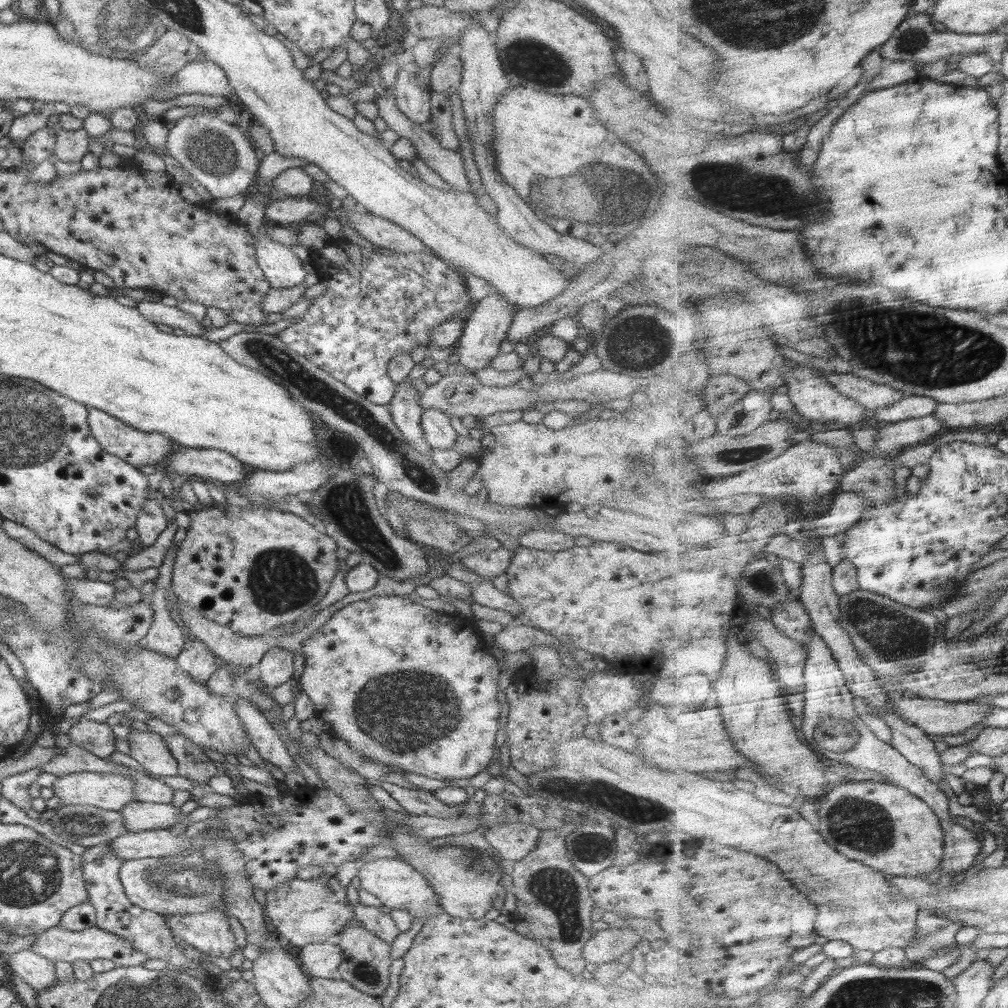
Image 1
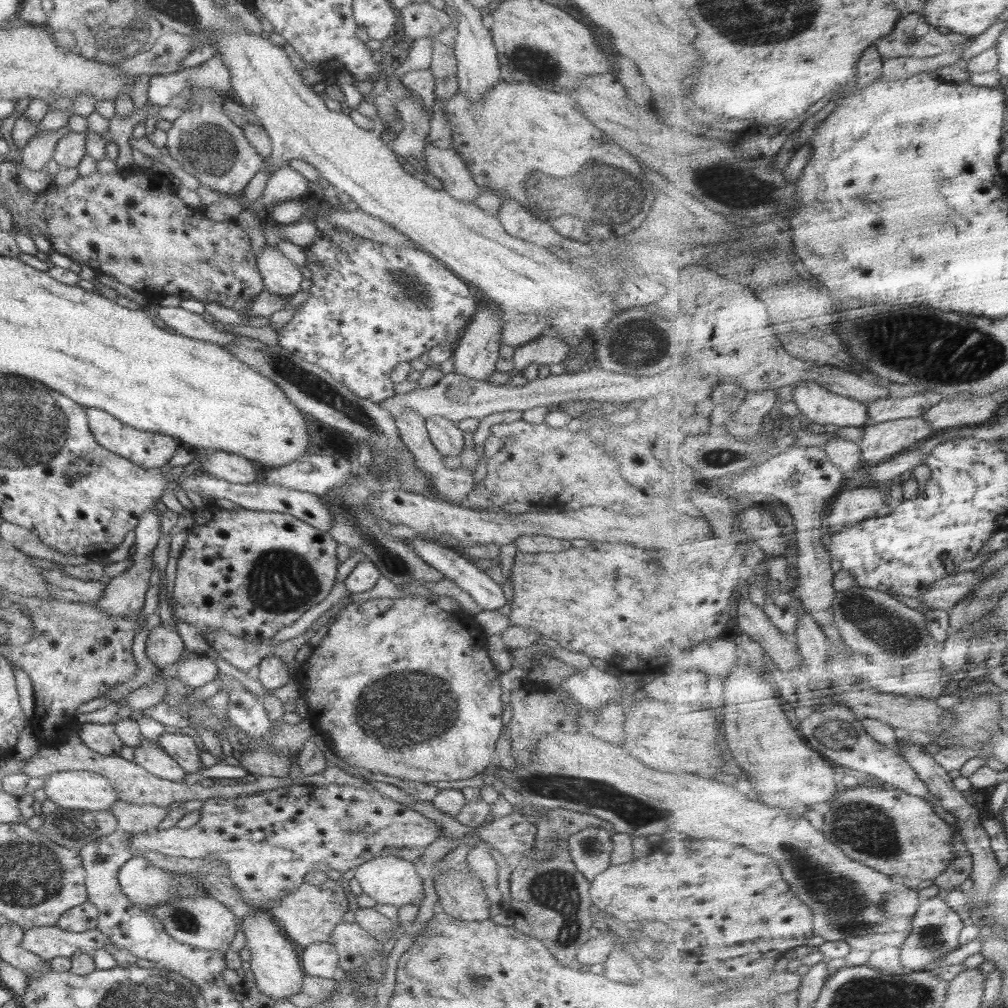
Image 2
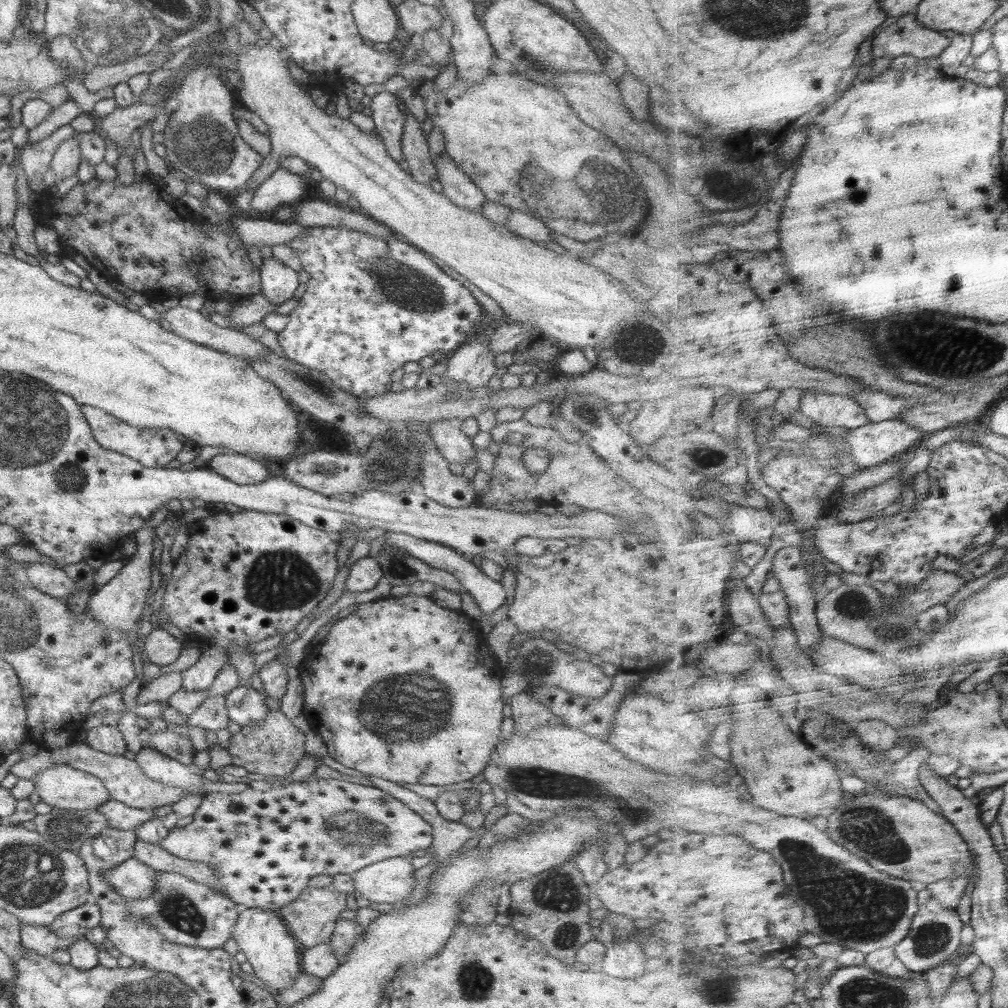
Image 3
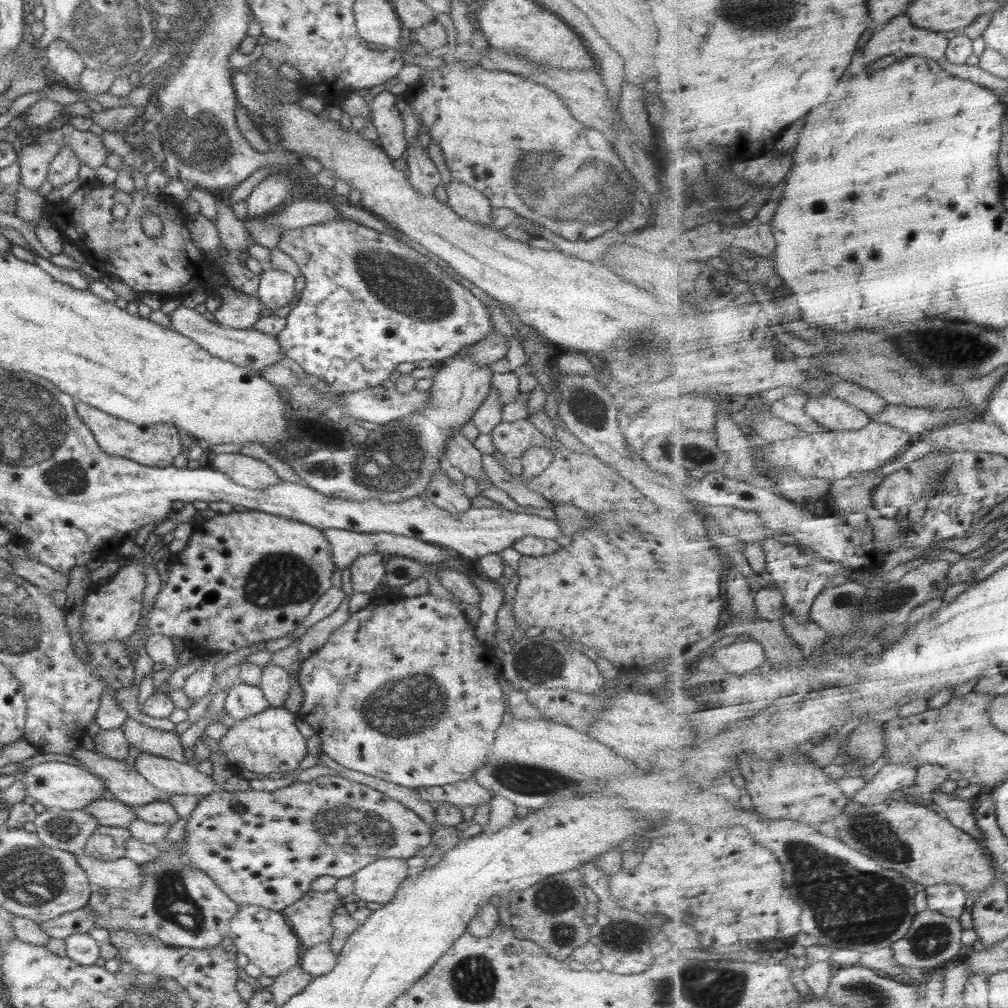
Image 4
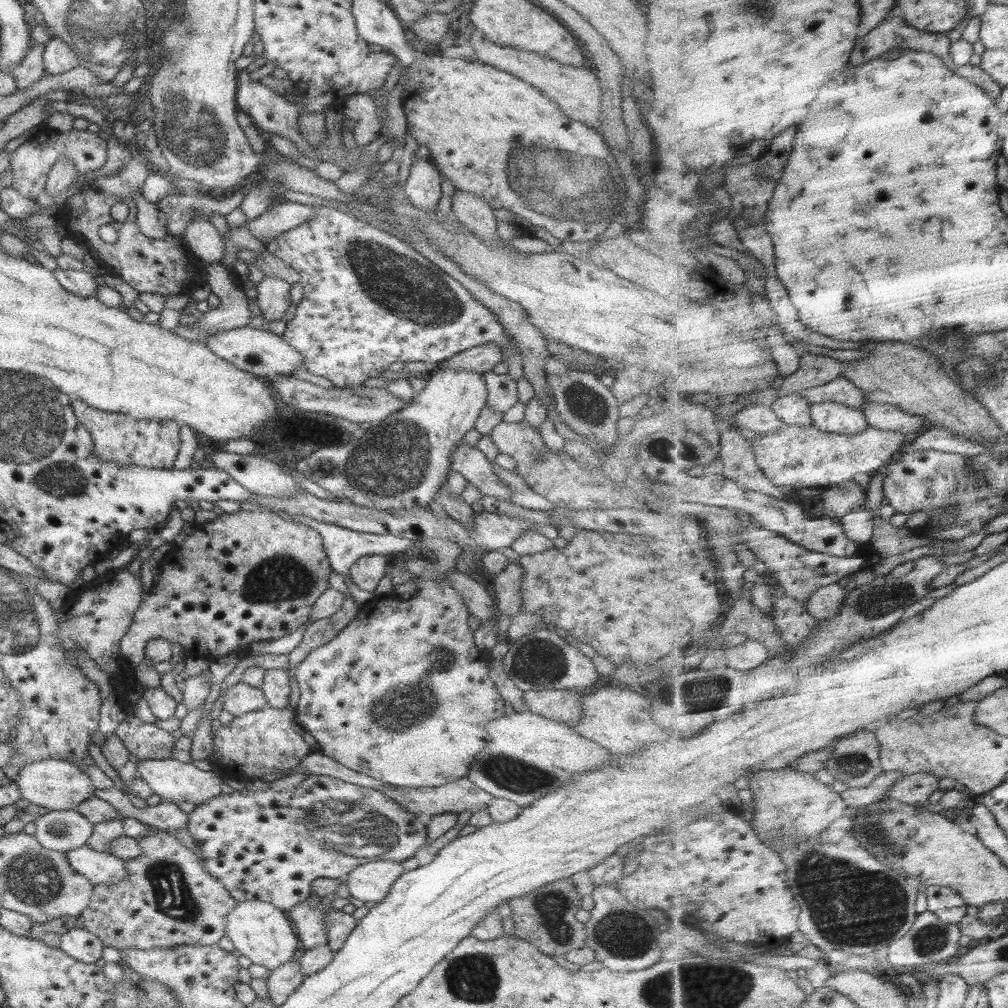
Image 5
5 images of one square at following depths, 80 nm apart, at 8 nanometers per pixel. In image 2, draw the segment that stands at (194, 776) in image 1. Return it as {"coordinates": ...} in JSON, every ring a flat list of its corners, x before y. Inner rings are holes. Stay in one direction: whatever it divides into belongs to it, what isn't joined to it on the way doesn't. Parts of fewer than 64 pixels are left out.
{"coordinates":[[163,732,153,741,186,771,186,775,198,773,205,768,200,760,201,750,197,742,190,736,185,736,183,732,180,734]]}

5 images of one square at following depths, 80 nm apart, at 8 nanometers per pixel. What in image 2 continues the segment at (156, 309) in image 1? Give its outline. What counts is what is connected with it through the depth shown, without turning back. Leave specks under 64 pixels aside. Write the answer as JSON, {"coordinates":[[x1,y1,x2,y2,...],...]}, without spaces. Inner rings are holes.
{"coordinates":[[164,308,155,310,156,315,168,327,182,336,201,341,213,342,215,345,228,348,235,345,237,334,218,332,213,325,207,324,200,314,194,314,184,308]]}

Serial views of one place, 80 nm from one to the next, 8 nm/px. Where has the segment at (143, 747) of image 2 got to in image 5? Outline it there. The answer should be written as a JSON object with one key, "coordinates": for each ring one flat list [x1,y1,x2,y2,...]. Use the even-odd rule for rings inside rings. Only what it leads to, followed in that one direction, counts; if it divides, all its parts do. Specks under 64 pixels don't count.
{"coordinates":[[175,759,162,760,138,760,137,776,142,778,154,794,161,798,161,801,172,802,192,802,194,806,200,806,216,796,222,794,222,781,224,778,213,771,204,772,192,764,184,764]]}

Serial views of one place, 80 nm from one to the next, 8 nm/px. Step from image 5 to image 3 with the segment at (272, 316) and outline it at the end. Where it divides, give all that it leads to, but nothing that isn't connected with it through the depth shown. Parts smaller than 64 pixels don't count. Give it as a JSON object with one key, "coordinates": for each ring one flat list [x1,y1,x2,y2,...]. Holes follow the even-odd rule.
{"coordinates":[[274,256,262,260,260,272,261,294,272,304,280,306,286,300,294,297,294,292,299,287,298,274]]}

